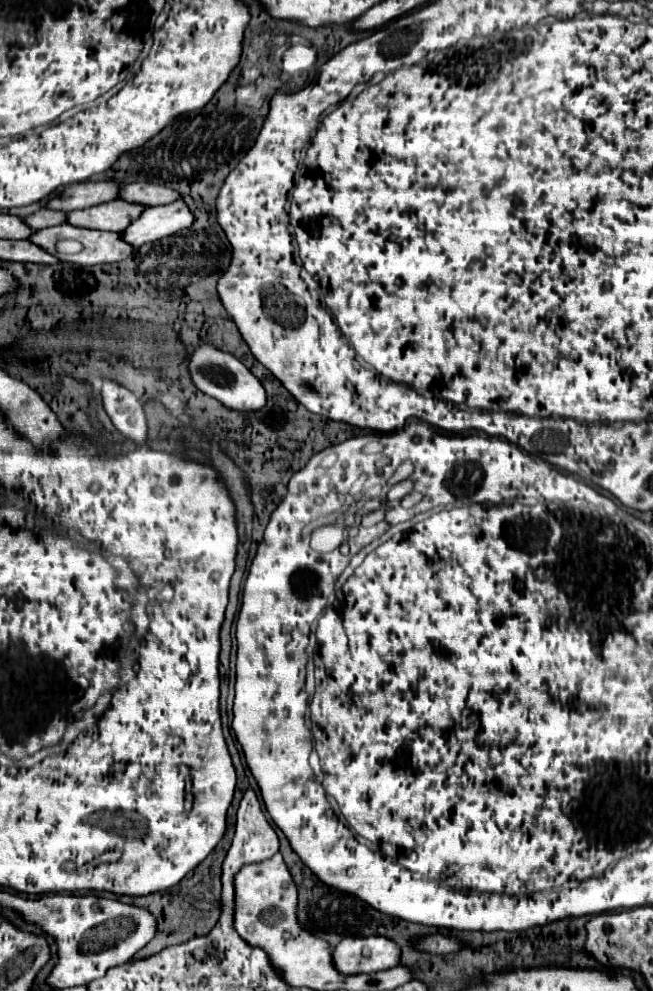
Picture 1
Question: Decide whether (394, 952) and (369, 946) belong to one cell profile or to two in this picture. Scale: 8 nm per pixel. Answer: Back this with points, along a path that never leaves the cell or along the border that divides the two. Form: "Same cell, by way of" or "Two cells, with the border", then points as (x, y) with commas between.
Same cell, by way of (382, 949)

